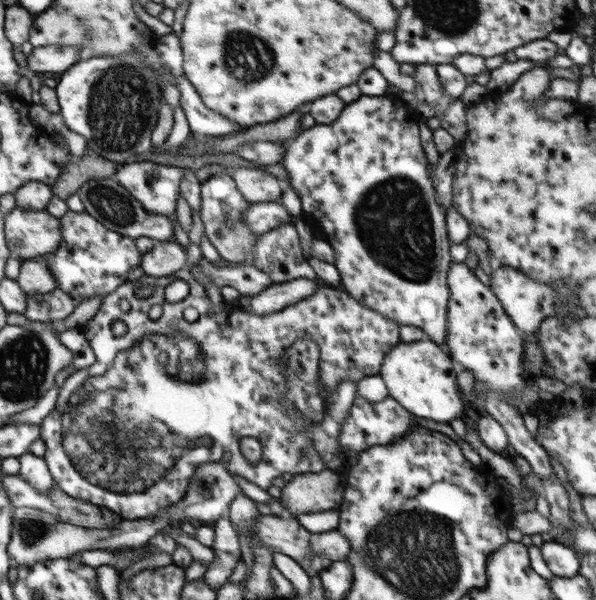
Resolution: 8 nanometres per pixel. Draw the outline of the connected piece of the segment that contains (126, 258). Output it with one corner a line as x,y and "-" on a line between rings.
67,211
60,217
62,240
60,247
46,256
29,257
50,267
57,288
67,294
73,304
95,296
106,296
126,283
131,269
142,265
142,253
134,239
107,229
87,212

